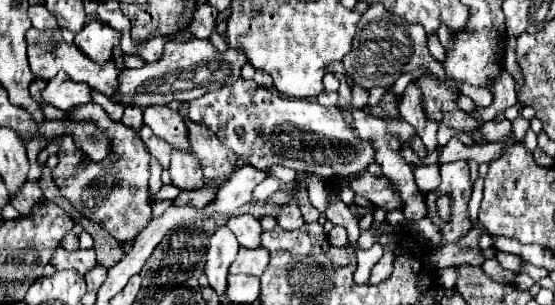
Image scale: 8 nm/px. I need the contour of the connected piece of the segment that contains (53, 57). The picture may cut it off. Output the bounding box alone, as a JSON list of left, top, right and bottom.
[27,29,119,99]

